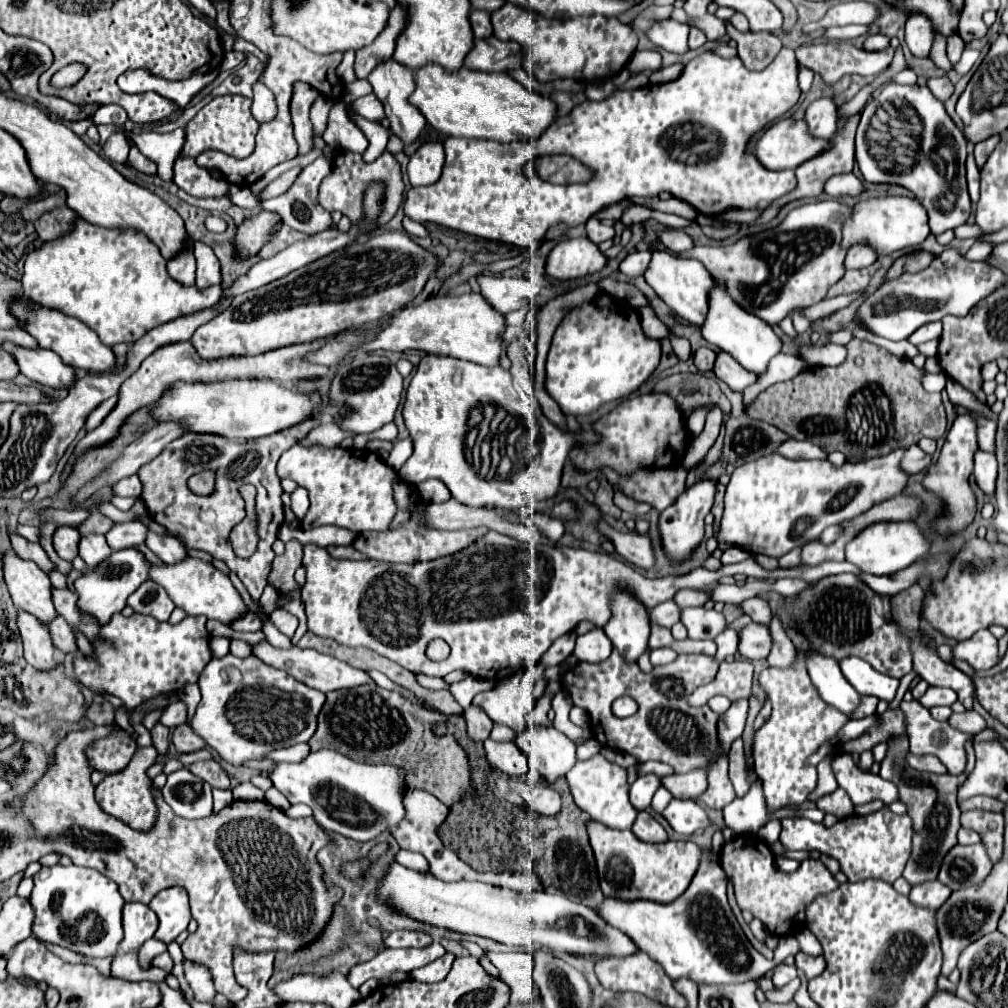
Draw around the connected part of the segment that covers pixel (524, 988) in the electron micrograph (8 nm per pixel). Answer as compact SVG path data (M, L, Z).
M510 951L510 953L486 953L490 961L500 971L500 977L512 987L512 1003L524 1005L534 1001L538 993L538 985L532 979L532 955L524 951Z

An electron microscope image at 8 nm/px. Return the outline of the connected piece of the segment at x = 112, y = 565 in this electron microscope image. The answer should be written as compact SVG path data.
M130 547L122 551L114 551L104 563L100 563L96 569L86 571L82 577L76 579L74 587L78 591L78 607L84 613L92 613L100 625L106 625L110 617L116 611L122 611L126 607L126 599L146 581L150 579L150 561L144 557L142 551Z

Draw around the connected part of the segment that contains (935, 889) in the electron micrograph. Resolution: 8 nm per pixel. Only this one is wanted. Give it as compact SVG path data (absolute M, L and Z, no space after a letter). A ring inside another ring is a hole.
M926 881L926 885L914 885L910 891L910 901L928 909L940 909L942 903L950 897L952 889L936 881Z

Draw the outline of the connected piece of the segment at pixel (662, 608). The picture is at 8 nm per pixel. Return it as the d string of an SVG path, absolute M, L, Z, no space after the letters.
M664 601L664 603L658 603L654 609L650 609L648 615L652 625L672 627L680 619L680 607L674 601Z

